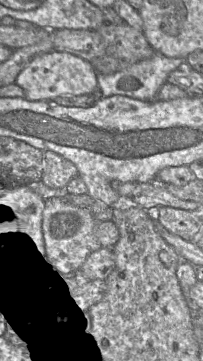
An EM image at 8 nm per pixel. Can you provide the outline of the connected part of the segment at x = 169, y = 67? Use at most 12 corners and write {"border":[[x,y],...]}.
{"border":[[155,52],[118,72],[97,73],[104,97],[155,101],[184,61]]}

